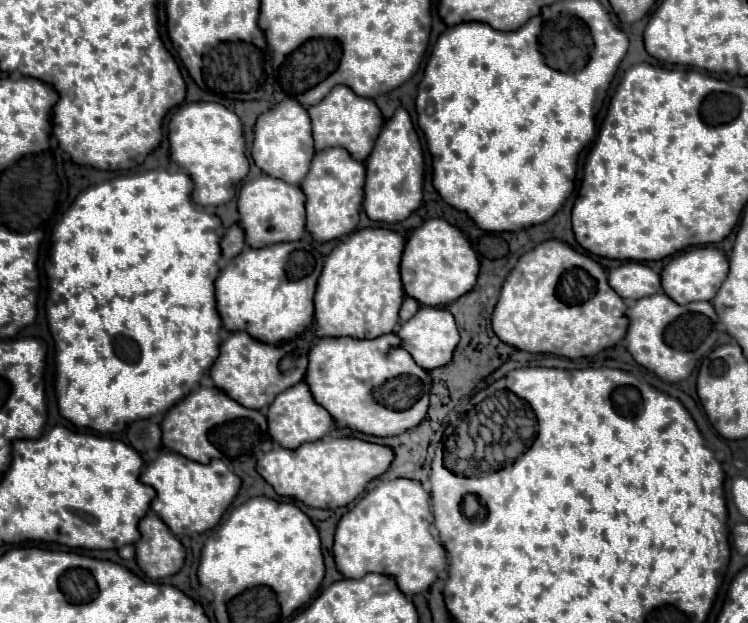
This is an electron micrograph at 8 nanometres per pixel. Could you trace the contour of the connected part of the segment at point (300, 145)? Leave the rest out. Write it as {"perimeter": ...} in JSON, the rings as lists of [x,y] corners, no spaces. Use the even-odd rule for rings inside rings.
{"perimeter":[[[284,99],[274,109],[262,113],[256,121],[256,137],[252,145],[252,157],[254,163],[268,175],[284,179],[286,183],[298,185],[310,167],[310,161],[316,153],[314,139],[312,139],[312,127],[310,127],[310,115],[308,111],[296,103],[296,99]]]}

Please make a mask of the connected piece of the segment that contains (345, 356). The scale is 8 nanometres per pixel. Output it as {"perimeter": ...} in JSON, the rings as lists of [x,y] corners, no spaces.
{"perimeter":[[[396,333],[374,339],[324,337],[308,355],[306,383],[314,399],[354,431],[374,437],[392,437],[416,427],[428,411],[430,373],[412,359]]]}

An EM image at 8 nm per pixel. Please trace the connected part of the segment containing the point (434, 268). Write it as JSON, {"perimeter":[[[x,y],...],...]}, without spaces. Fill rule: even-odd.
{"perimeter":[[[430,219],[410,233],[400,271],[406,295],[414,297],[420,305],[436,307],[450,305],[458,297],[472,291],[480,271],[480,261],[468,237],[458,227],[444,219]]]}

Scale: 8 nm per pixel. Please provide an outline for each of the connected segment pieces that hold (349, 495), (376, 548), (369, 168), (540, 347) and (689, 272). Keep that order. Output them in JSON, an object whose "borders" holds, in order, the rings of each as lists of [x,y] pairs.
{"borders":[[[[324,437],[304,443],[298,449],[276,447],[258,461],[258,473],[282,497],[294,497],[310,507],[334,509],[352,503],[366,485],[386,473],[394,459],[394,449],[356,437]]],[[[390,479],[368,491],[342,515],[334,535],[334,559],[344,577],[362,579],[366,573],[396,575],[406,595],[426,591],[446,563],[446,549],[430,533],[430,493],[414,479]]],[[[400,107],[392,119],[382,127],[372,153],[366,159],[366,197],[364,211],[372,221],[398,223],[404,221],[422,201],[424,179],[424,151],[412,119],[404,107]]],[[[558,239],[524,253],[506,277],[492,315],[494,333],[508,345],[530,353],[590,357],[624,339],[629,320],[624,299],[608,285],[606,269]]],[[[692,247],[676,257],[670,259],[670,263],[662,269],[662,289],[666,295],[672,295],[676,303],[692,303],[692,301],[712,301],[716,291],[720,289],[720,283],[728,275],[728,259],[726,255],[712,247]]]]}

